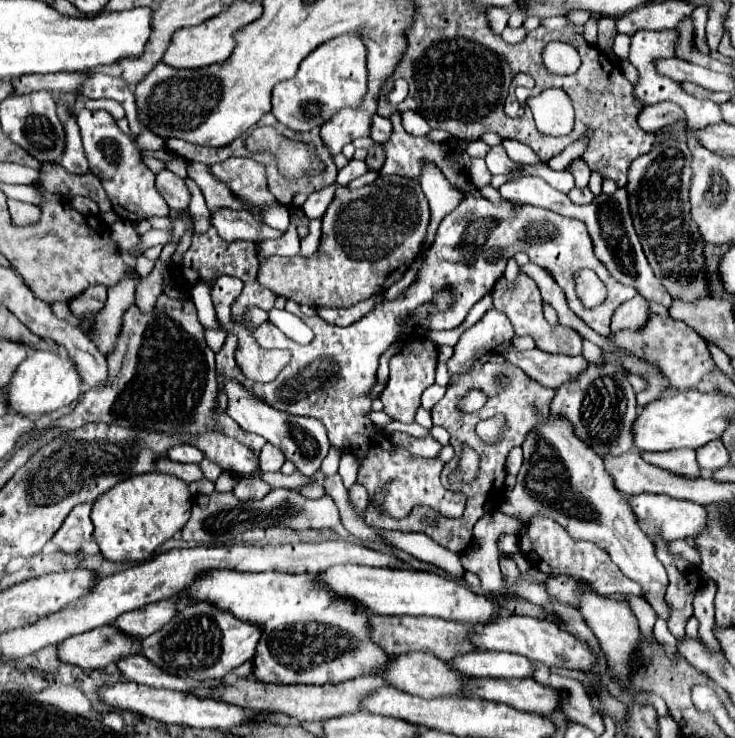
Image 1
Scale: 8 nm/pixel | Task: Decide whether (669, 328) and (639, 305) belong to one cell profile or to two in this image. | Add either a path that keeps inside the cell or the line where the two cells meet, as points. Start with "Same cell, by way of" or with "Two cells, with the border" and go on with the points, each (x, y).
Two cells, with the border (611, 335), (618, 335), (620, 332), (623, 331), (643, 331), (646, 327), (646, 324), (649, 323), (649, 315), (651, 313)

